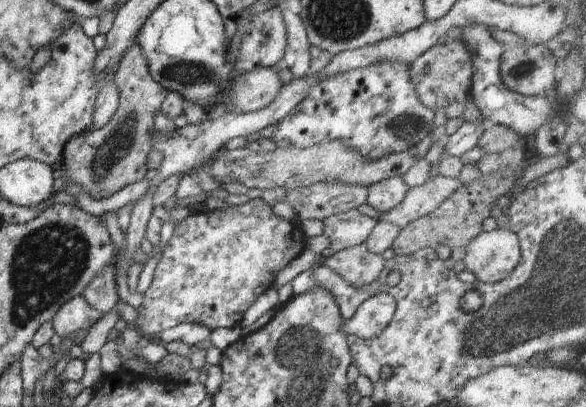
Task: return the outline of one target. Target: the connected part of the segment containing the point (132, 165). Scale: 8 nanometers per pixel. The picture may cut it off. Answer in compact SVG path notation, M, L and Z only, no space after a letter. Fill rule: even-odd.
M135 42L123 55L112 83L119 93L119 106L111 120L100 129L85 131L71 137L61 152L67 183L81 186L93 200L109 198L128 184L140 181L148 171L148 154L155 149L152 141L153 116L162 110L169 91L156 83L141 46Z

